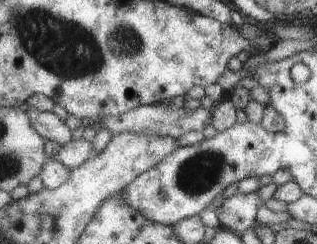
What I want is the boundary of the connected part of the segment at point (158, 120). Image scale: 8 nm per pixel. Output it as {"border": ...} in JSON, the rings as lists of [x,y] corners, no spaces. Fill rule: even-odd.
{"border":[[[155,104],[140,106],[136,109],[127,111],[126,114],[117,116],[106,116],[102,119],[102,123],[92,126],[96,131],[101,127],[107,127],[113,135],[120,132],[148,134],[151,136],[168,136],[178,138],[189,131],[201,131],[206,129],[206,125],[212,123],[213,117],[210,111],[199,106],[194,109],[180,108],[163,108]]]}

